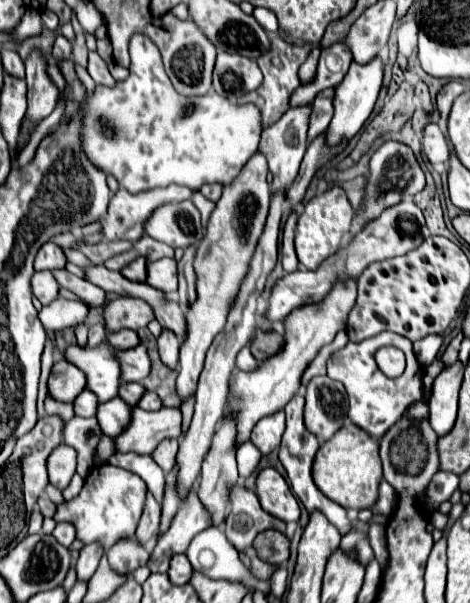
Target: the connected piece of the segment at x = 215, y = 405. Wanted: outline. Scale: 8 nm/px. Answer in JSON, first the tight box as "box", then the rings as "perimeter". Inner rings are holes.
{"box":[176,192,284,500],"perimeter":[[[284,192],[274,194],[272,202],[270,202],[270,214],[264,226],[264,234],[260,236],[256,254],[252,258],[250,264],[250,272],[242,284],[242,290],[238,292],[238,300],[234,302],[234,308],[230,310],[226,328],[220,336],[214,338],[214,344],[210,346],[210,352],[206,354],[206,364],[204,370],[200,374],[198,380],[198,390],[196,390],[196,406],[194,406],[194,418],[190,422],[190,428],[186,432],[186,436],[180,440],[180,450],[178,450],[178,474],[176,474],[176,492],[180,500],[186,500],[186,496],[192,492],[194,484],[198,482],[200,476],[200,466],[202,460],[206,456],[206,452],[210,450],[210,442],[212,436],[216,432],[216,424],[222,418],[226,404],[230,402],[230,388],[228,388],[228,380],[230,374],[236,366],[236,354],[240,352],[240,348],[244,348],[246,344],[250,344],[254,330],[256,330],[256,300],[264,290],[266,278],[272,272],[274,264],[276,264],[276,252],[278,252],[278,230],[280,230],[280,216],[282,216],[282,204],[284,204]]]}

